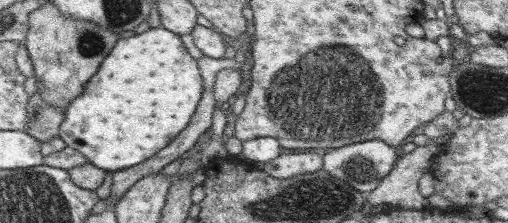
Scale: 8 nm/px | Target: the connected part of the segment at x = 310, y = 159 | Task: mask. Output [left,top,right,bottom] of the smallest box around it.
[263,154,322,179]

